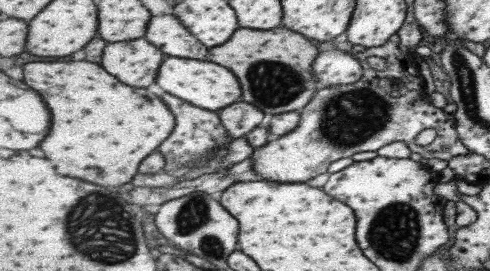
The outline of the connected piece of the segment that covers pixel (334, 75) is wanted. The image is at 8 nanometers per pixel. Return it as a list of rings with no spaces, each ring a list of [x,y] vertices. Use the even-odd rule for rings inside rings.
[[[340,49],[319,53],[313,64],[313,75],[317,77],[317,90],[341,84],[353,84],[363,78],[363,67],[355,53]]]

